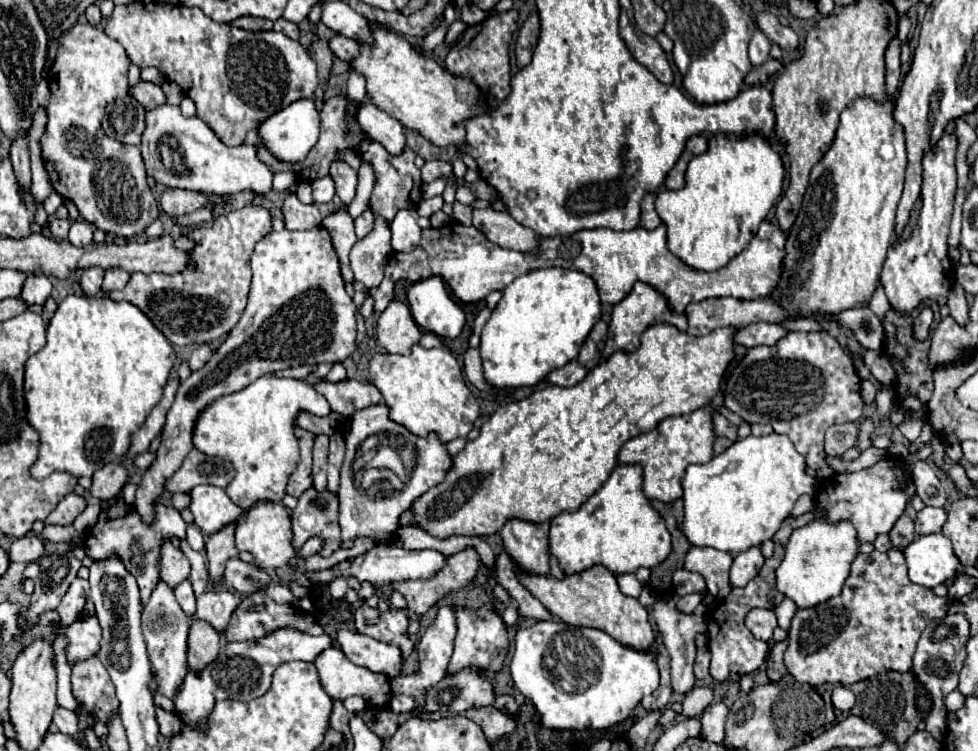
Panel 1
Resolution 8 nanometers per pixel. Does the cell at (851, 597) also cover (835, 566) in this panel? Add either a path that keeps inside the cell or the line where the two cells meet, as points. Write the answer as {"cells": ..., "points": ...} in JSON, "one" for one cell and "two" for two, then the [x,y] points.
{"cells":"two","points":[[798,608],[816,607],[833,597],[838,597],[838,594],[842,593],[845,581],[850,573],[851,563],[859,554]]}

